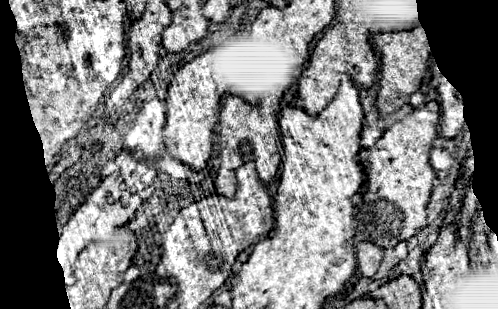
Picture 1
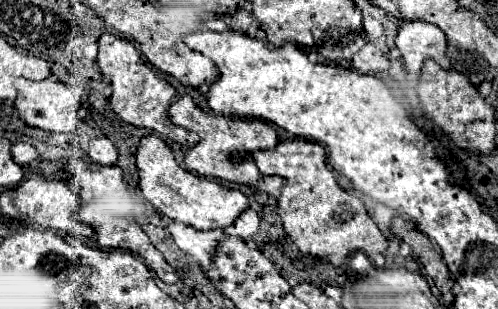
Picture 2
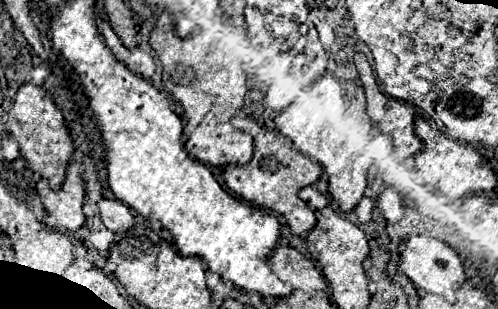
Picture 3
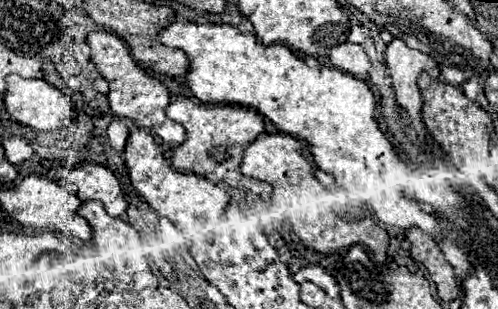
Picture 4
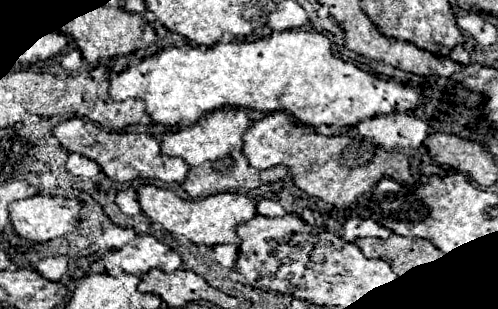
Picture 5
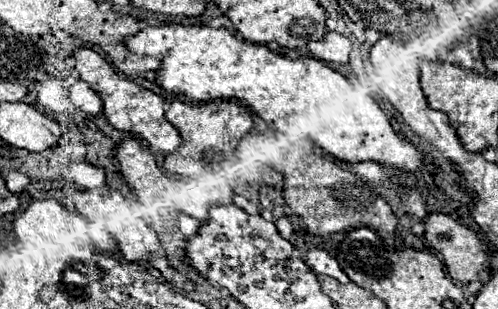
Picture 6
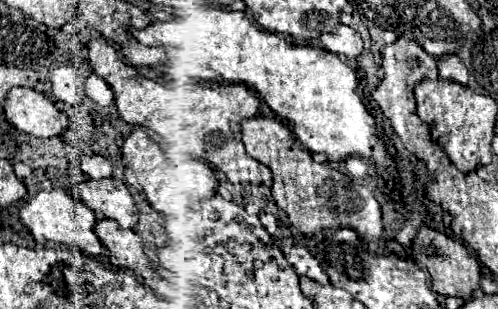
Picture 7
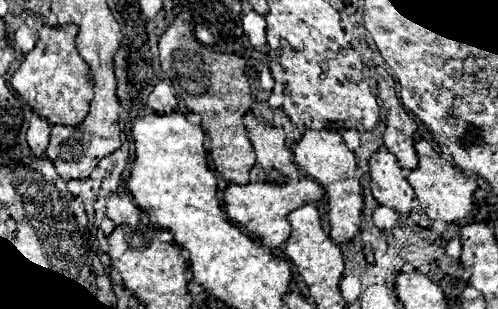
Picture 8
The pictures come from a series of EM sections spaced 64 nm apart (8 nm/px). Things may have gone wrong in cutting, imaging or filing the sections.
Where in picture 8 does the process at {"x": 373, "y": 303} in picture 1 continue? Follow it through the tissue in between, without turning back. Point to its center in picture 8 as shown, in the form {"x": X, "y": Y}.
{"x": 57, "y": 83}

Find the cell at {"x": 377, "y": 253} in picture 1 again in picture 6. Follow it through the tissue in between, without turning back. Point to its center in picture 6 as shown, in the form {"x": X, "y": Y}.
{"x": 333, "y": 49}

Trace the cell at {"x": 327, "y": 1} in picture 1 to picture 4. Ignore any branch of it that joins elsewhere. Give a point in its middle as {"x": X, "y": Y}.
{"x": 132, "y": 94}

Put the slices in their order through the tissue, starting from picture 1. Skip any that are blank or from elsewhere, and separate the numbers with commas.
1, 2, 3, 4, 5, 6, 7, 8

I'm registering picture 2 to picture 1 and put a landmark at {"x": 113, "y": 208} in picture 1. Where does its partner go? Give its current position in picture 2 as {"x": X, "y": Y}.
{"x": 271, "y": 299}

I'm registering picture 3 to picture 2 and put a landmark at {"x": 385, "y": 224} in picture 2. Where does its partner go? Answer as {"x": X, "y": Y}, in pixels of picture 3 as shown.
{"x": 145, "y": 50}

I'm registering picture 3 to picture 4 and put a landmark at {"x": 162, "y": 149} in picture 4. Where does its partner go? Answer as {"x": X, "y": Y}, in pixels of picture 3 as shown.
{"x": 328, "y": 188}

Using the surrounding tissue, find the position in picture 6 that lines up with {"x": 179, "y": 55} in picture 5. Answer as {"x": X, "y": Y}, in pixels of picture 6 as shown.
{"x": 221, "y": 38}

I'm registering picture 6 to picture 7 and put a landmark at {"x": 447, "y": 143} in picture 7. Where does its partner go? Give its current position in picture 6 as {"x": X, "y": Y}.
{"x": 454, "y": 131}

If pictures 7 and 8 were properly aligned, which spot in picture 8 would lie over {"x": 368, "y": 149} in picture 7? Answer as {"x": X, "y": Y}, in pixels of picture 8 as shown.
{"x": 144, "y": 98}

